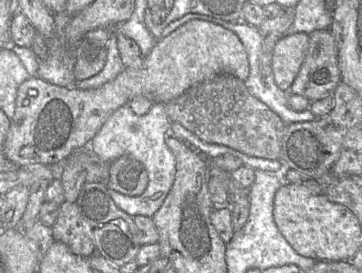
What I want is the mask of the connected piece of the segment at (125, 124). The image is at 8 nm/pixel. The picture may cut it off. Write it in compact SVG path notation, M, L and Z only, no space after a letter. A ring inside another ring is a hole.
M153 103L151 109L141 116L136 115L129 104L125 104L104 121L87 148L106 164L110 164L123 155L130 155L144 166L148 175L148 186L141 195L127 196L109 189L109 194L116 206L132 217L138 215L153 217L173 185L176 161L166 144L170 126L171 121L163 103Z

